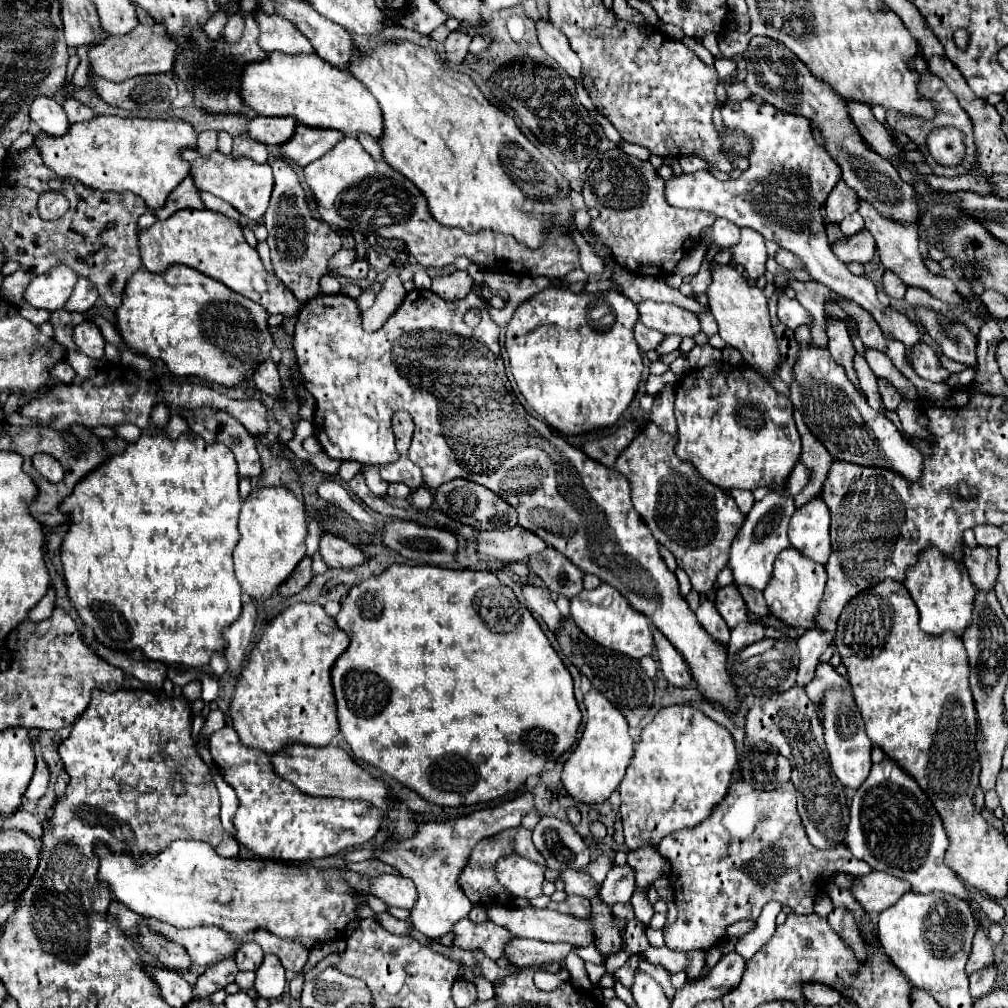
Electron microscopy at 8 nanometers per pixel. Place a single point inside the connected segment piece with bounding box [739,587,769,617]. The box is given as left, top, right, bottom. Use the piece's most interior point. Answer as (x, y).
(755, 603)

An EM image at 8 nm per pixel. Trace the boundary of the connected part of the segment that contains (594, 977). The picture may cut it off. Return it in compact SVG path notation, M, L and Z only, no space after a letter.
M585 962L585 968L592 984L599 983L601 977L606 972L606 967L604 965L597 965L591 962Z

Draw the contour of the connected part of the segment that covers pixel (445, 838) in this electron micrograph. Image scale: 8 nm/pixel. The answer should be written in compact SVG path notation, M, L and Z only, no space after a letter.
M525 793L513 801L479 809L465 817L421 823L413 839L407 839L397 845L385 843L383 847L375 849L377 859L395 867L403 877L413 879L413 883L417 885L417 901L415 907L411 909L411 923L419 933L427 937L443 937L445 933L451 931L457 919L469 915L473 903L459 889L457 879L465 869L465 863L469 861L475 843L487 839L489 835L497 835L505 829L519 827L523 815L527 815L531 809L533 809L533 795Z

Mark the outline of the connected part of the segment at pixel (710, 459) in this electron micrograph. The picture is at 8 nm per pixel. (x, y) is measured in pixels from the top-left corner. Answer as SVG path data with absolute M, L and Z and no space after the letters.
M721 363L707 365L703 369L691 369L675 385L675 417L677 417L677 425L679 425L679 441L677 441L677 447L675 447L675 455L683 461L689 461L701 473L703 479L707 479L709 483L713 483L715 487L719 487L725 493L729 493L733 489L753 491L753 489L759 489L759 487L765 487L765 489L777 491L777 493L785 491L789 475L791 475L791 471L797 465L799 455L801 455L801 439L799 439L799 433L795 429L795 421L793 421L793 405L789 403L787 397L783 397L773 387L769 387L761 377L757 377L755 371L751 371L749 367L727 367L727 365L721 365Z

